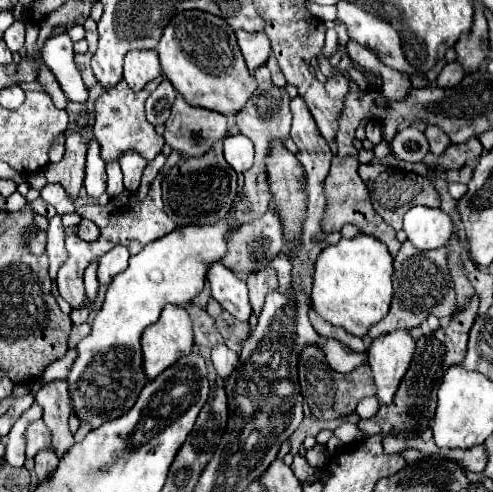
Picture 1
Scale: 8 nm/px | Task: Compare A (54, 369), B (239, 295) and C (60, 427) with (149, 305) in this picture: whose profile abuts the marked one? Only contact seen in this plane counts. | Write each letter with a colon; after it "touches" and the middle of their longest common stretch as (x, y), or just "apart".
A: touches (72, 364)
B: touches (208, 269)
C: touches (69, 395)

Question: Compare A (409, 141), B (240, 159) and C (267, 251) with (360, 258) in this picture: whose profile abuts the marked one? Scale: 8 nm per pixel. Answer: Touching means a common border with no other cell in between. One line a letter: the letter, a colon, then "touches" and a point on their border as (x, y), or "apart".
A: apart
B: apart
C: apart

